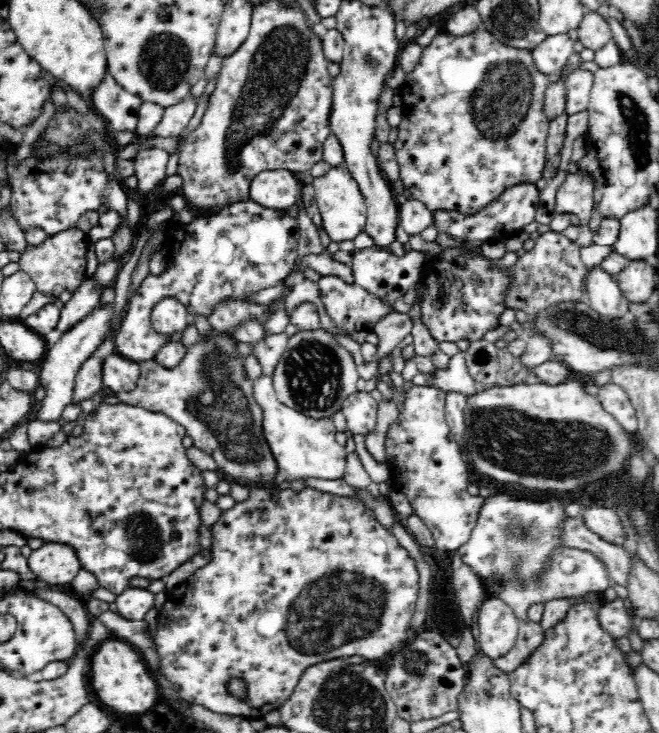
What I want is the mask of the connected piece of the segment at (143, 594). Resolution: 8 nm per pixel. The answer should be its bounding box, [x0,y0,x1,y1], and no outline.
[116,586,154,621]

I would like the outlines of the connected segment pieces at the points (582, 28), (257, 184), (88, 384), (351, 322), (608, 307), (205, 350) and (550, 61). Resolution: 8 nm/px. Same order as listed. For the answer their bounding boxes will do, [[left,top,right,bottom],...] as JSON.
[[575,9,613,51],[251,170,298,211],[72,339,116,405],[317,275,395,344],[585,266,629,320],[116,330,273,480],[531,34,574,74]]

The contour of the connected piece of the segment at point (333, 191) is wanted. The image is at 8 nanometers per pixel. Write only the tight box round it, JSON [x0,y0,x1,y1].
[309,164,367,242]

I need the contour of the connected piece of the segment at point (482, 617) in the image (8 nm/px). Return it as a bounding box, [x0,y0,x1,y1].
[478,598,519,659]

